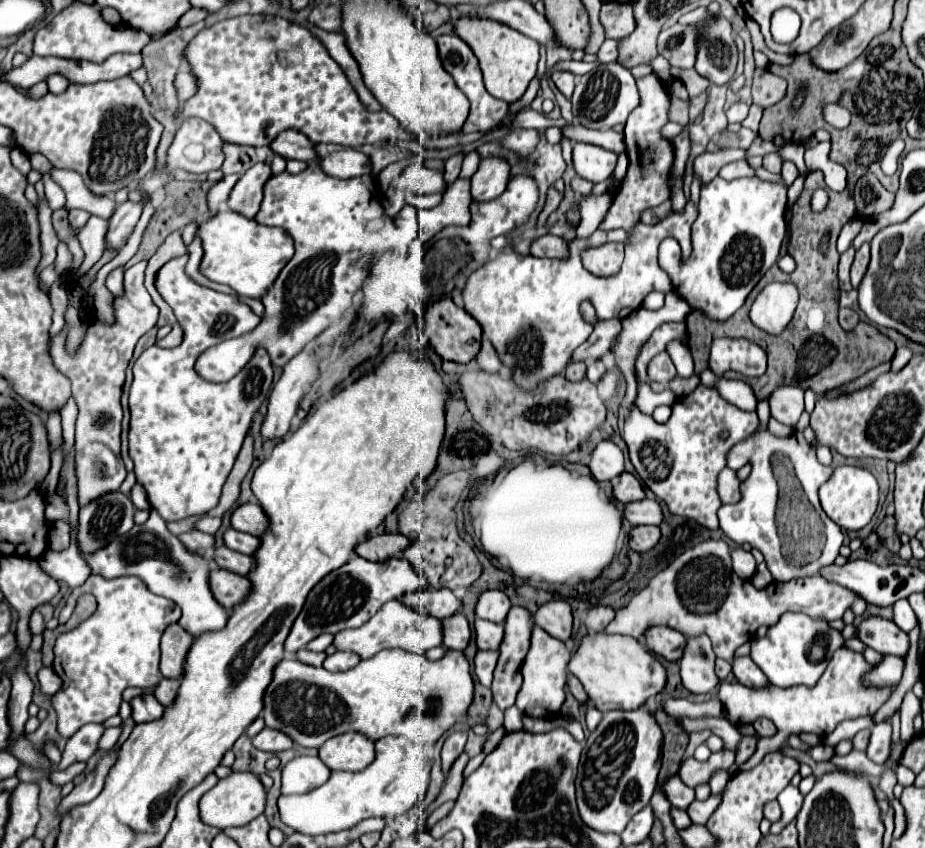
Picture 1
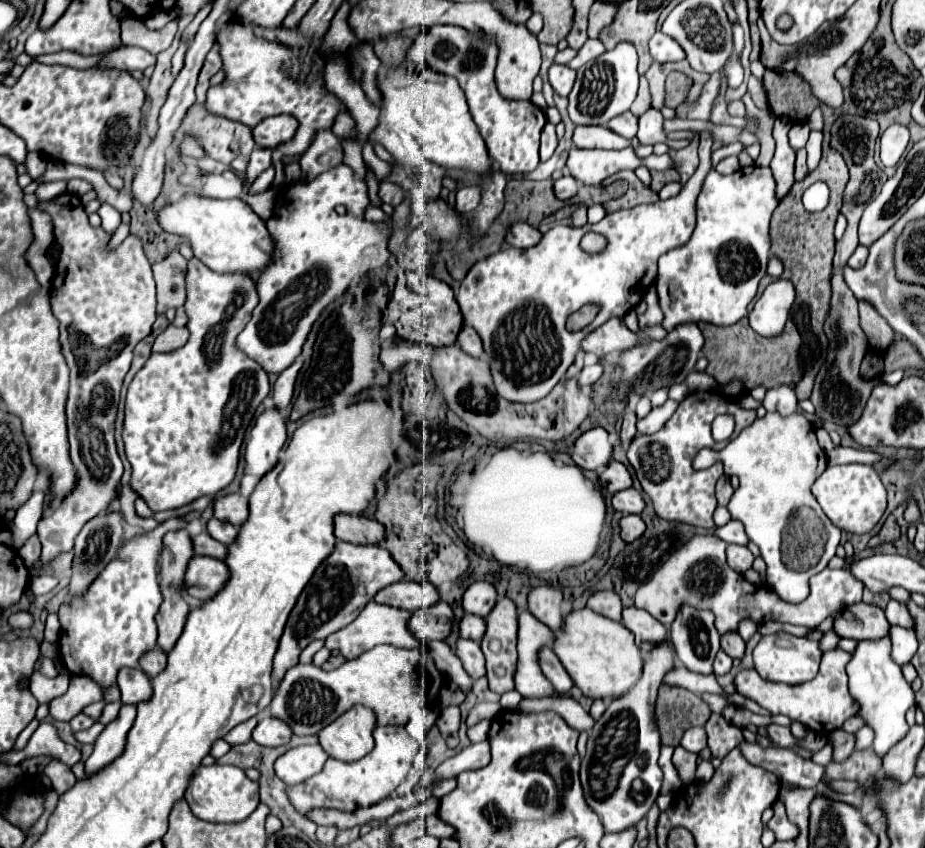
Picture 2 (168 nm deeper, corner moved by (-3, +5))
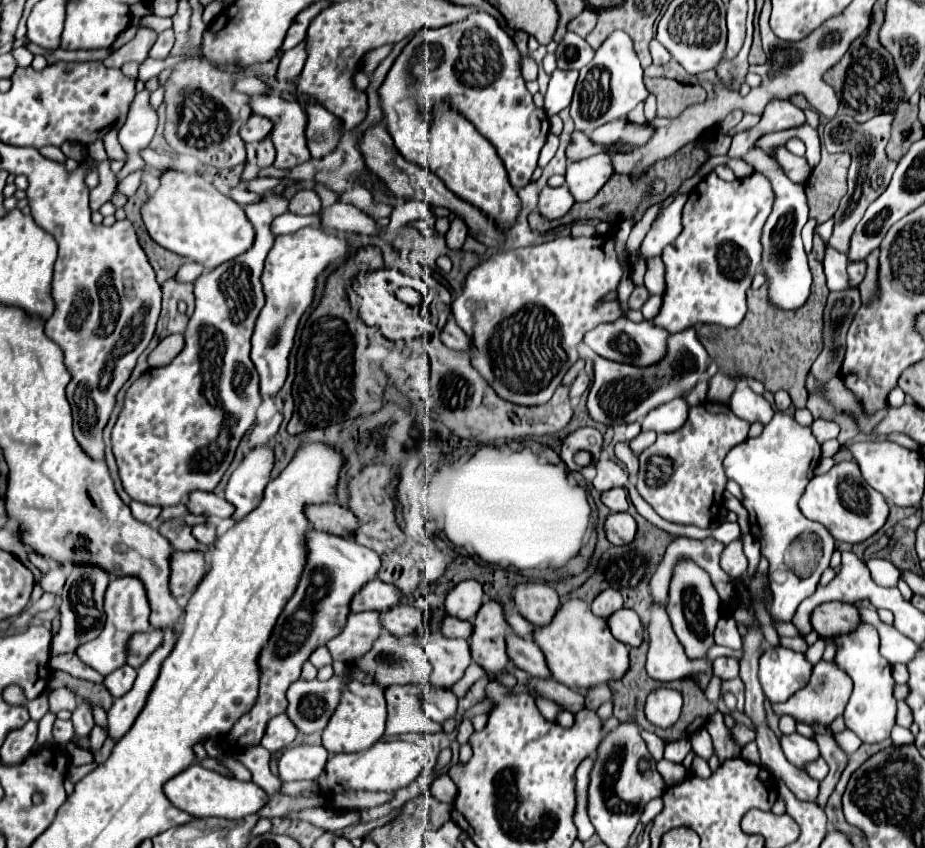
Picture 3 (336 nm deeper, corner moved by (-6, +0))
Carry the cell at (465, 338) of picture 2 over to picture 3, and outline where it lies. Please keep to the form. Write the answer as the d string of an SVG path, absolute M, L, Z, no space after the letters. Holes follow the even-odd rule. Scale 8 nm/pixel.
M452 316L448 318L448 324L442 328L440 340L442 340L448 348L452 348L452 350L464 350L464 352L470 352L470 348L472 348L470 338L466 336L466 332L462 332L462 328L456 326L456 322L454 322Z

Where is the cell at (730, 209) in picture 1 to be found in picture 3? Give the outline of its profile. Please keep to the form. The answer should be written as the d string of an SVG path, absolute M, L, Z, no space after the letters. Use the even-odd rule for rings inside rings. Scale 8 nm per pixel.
M710 172L710 174L690 192L688 202L686 202L686 206L684 206L684 214L682 214L684 230L682 230L682 234L662 252L662 262L664 262L664 266L666 266L666 292L664 292L664 304L662 304L660 312L658 312L658 316L652 320L656 326L660 326L660 328L668 330L670 334L674 334L674 332L682 332L682 330L686 330L686 328L692 328L694 324L718 324L718 326L724 326L724 328L736 328L736 326L744 320L746 310L748 310L748 308L746 308L746 290L750 288L752 278L754 278L754 274L758 272L760 262L762 262L762 242L760 242L760 238L762 238L762 228L764 228L764 224L766 224L766 218L770 216L772 202L774 202L772 186L770 186L768 178L766 178L764 174L760 174L760 172L754 172L754 174L748 176L748 178L736 178L736 180L732 180L732 182L726 182L726 180L718 178L716 172ZM702 264L706 264L708 268L702 270L702 268L700 268Z

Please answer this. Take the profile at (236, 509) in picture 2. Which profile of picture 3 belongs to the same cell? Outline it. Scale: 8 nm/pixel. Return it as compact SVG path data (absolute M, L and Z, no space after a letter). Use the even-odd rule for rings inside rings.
M194 492L188 498L188 512L202 514L206 518L210 518L210 516L230 518L234 514L234 506L226 498L214 494L214 492Z

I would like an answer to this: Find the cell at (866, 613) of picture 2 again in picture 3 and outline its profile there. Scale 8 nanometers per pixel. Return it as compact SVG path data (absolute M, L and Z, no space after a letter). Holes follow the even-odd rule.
M826 602L812 612L812 628L826 640L854 632L860 622L858 608L846 602Z

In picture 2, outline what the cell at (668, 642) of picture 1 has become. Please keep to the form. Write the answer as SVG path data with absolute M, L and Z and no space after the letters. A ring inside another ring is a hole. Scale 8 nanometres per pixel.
M637 607L623 609L623 625L635 635L635 645L645 653L651 651L651 647L655 647L657 643L667 639L665 627L647 611Z

